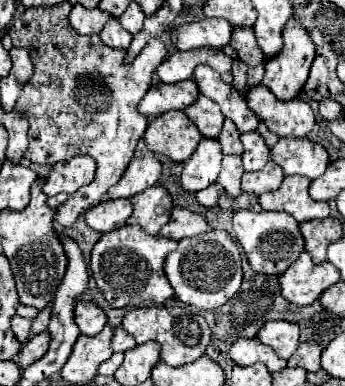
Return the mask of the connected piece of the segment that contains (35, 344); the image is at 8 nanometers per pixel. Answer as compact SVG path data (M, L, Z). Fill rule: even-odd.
M40 332L40 334L36 334L32 340L28 340L26 344L24 344L24 348L18 352L18 356L16 356L16 364L18 364L18 368L22 370L22 368L28 368L30 364L34 364L36 360L40 360L44 354L46 354L46 350L48 350L48 342L50 342L50 334L48 332Z

